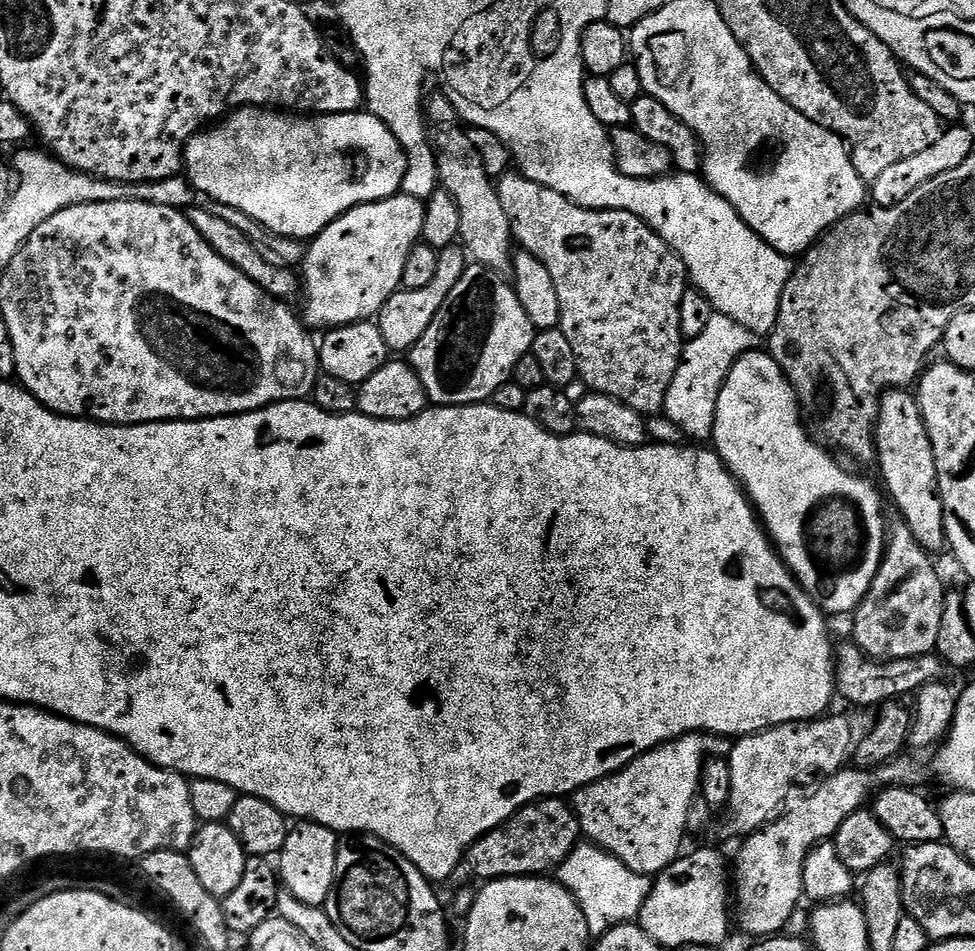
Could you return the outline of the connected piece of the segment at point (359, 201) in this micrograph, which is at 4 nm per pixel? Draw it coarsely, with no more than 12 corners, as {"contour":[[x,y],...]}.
{"contour":[[253,106],[197,132],[197,193],[311,241],[404,187],[367,110]]}

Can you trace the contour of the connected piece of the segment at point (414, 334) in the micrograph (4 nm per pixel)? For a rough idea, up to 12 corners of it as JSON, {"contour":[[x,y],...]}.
{"contour":[[439,249],[421,290],[401,288],[376,318],[389,351],[411,351],[458,284],[468,256]]}

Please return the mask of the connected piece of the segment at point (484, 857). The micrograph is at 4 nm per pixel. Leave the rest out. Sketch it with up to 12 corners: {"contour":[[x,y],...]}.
{"contour":[[559,796],[520,808],[468,848],[480,879],[543,877],[581,843]]}

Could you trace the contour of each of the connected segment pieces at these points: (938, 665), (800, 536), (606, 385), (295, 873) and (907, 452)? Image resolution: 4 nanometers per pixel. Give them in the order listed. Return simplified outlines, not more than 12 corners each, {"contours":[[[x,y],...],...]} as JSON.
{"contours":[[[836,652],[836,692],[857,709],[911,697],[946,672],[939,656]],[[767,351],[711,443],[825,614],[884,557],[881,489],[840,468]],[[509,170],[512,239],[558,290],[585,389],[663,413],[679,254],[626,210]],[[289,827],[278,854],[283,891],[324,908],[334,886],[337,833]],[[911,391],[876,416],[876,464],[929,554],[946,544],[934,450]]]}

